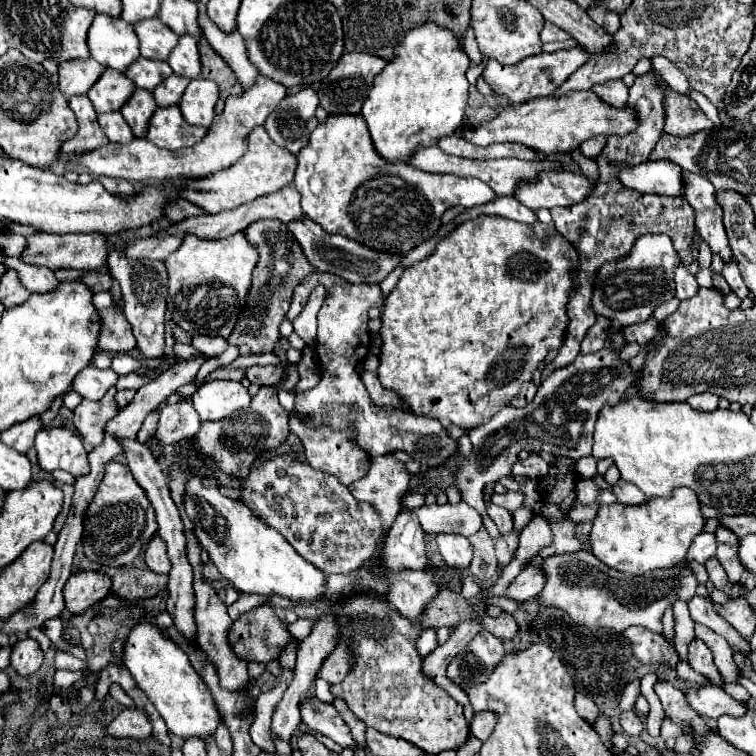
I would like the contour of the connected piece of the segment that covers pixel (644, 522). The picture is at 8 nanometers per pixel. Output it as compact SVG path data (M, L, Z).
M680 487L670 499L650 499L650 503L638 507L622 503L602 505L592 521L590 551L616 571L644 575L654 569L682 563L692 539L702 531L702 527L704 517L700 513L698 497L690 489Z

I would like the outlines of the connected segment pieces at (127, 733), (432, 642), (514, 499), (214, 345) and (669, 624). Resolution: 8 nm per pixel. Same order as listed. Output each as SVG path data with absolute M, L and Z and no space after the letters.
M124 709L120 711L114 721L106 727L106 735L108 737L132 737L132 739L146 739L150 737L150 731L152 731L152 725L146 717L144 711L140 709Z
M430 629L430 631L424 631L422 635L420 635L420 639L416 641L416 649L420 651L420 655L422 657L426 657L428 653L432 653L434 649L436 649L436 631L434 629Z
M506 491L506 493L502 493L502 495L498 495L498 493L494 493L494 495L492 495L492 503L506 507L510 513L512 513L512 511L516 511L516 509L522 505L522 501L524 501L524 493Z
M196 335L192 339L192 347L202 351L208 357L216 357L228 349L228 341L222 337L208 337L208 335Z
M671 605L664 613L662 618L663 624L663 636L670 643L670 645L674 646L673 638L674 638L674 618L673 618L673 606Z

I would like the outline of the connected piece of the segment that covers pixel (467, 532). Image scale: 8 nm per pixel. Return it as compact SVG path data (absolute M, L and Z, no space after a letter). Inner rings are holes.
M464 501L456 505L422 505L412 509L426 533L458 533L470 537L482 527L480 515Z

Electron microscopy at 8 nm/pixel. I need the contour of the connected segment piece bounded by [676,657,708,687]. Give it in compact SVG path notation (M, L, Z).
M682 657L684 661L678 665L678 677L682 679L682 681L686 681L686 683L694 683L694 685L708 685L708 681L706 681L706 677L704 675L700 675L700 673L696 673L692 667L688 667L688 661L686 661L686 657Z

